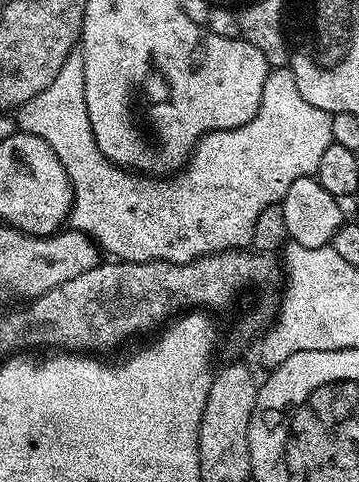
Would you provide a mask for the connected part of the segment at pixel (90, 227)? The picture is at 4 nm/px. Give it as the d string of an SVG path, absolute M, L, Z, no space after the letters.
M80 53L71 54L67 57L67 61L63 61L63 69L59 69L55 81L51 81L51 85L47 85L47 89L43 89L43 93L31 97L31 101L27 101L23 106L16 108L16 123L20 130L47 141L47 145L51 145L51 149L55 149L55 157L59 157L59 161L63 161L63 169L67 169L67 177L71 181L71 189L73 190L73 207L69 211L68 226L72 230L82 231L84 235L88 235L104 254L105 251L109 254L106 256L123 263L146 263L147 261L190 263L196 259L202 259L204 255L248 248L253 242L255 220L259 218L259 213L263 213L263 209L267 209L273 203L280 203L281 198L287 193L287 189L291 189L291 185L293 182L299 181L299 177L316 176L319 160L322 159L323 153L327 150L327 145L335 142L335 135L333 135L334 116L323 109L315 109L311 105L307 105L303 93L299 93L299 85L295 85L295 77L289 67L274 67L270 70L267 81L263 85L263 101L259 105L259 113L255 113L255 117L251 121L247 121L247 125L226 131L207 133L197 142L196 147L193 148L193 154L189 156L188 163L176 175L172 177L146 177L140 173L126 171L123 167L117 167L107 157L103 157L103 153L99 153L99 145L95 145L91 121L87 117L87 101L83 93L84 84L83 57Z

